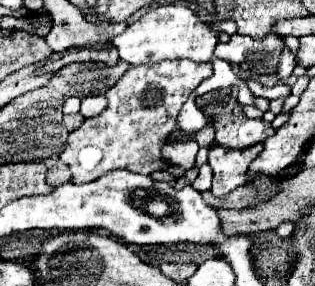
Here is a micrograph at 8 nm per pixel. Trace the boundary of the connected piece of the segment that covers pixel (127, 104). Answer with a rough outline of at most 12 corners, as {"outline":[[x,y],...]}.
{"outline":[[190,59],[136,65],[68,135],[72,183],[194,167],[178,111],[212,77]]}

